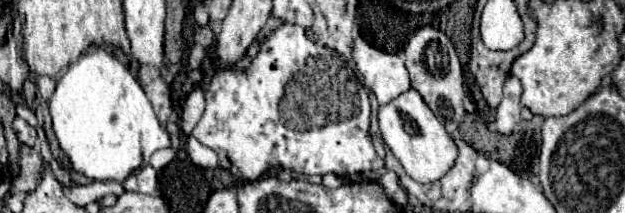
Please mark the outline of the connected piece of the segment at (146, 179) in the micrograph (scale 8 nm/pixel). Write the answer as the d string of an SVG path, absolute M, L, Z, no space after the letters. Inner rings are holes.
M145 166L143 170L137 170L135 174L131 174L131 178L127 178L123 182L123 188L129 192L143 192L149 196L159 196L158 172L153 166Z

